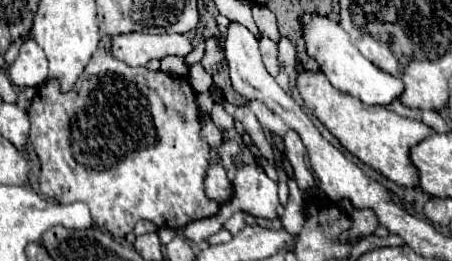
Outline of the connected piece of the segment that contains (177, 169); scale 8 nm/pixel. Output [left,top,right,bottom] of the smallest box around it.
[29,34,221,238]

